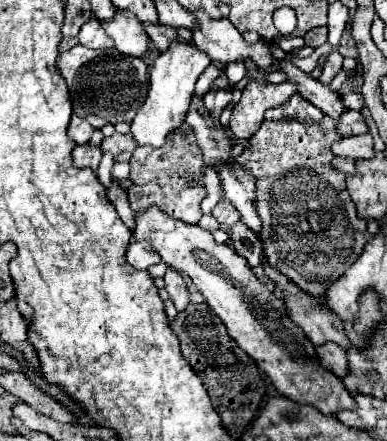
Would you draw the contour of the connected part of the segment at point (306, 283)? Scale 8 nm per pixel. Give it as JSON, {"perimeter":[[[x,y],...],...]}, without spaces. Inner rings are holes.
{"perimeter":[[[325,116],[321,124],[301,124],[297,120],[265,120],[253,134],[251,148],[233,160],[233,164],[239,164],[245,172],[251,172],[255,176],[255,210],[263,222],[259,238],[267,262],[301,290],[313,296],[321,296],[325,288],[345,272],[343,266],[351,266],[357,260],[363,246],[371,238],[367,234],[367,220],[357,214],[353,202],[349,200],[349,194],[345,190],[345,174],[335,172],[331,166],[331,144],[341,138],[333,126],[335,120],[331,120],[329,116]]]}

